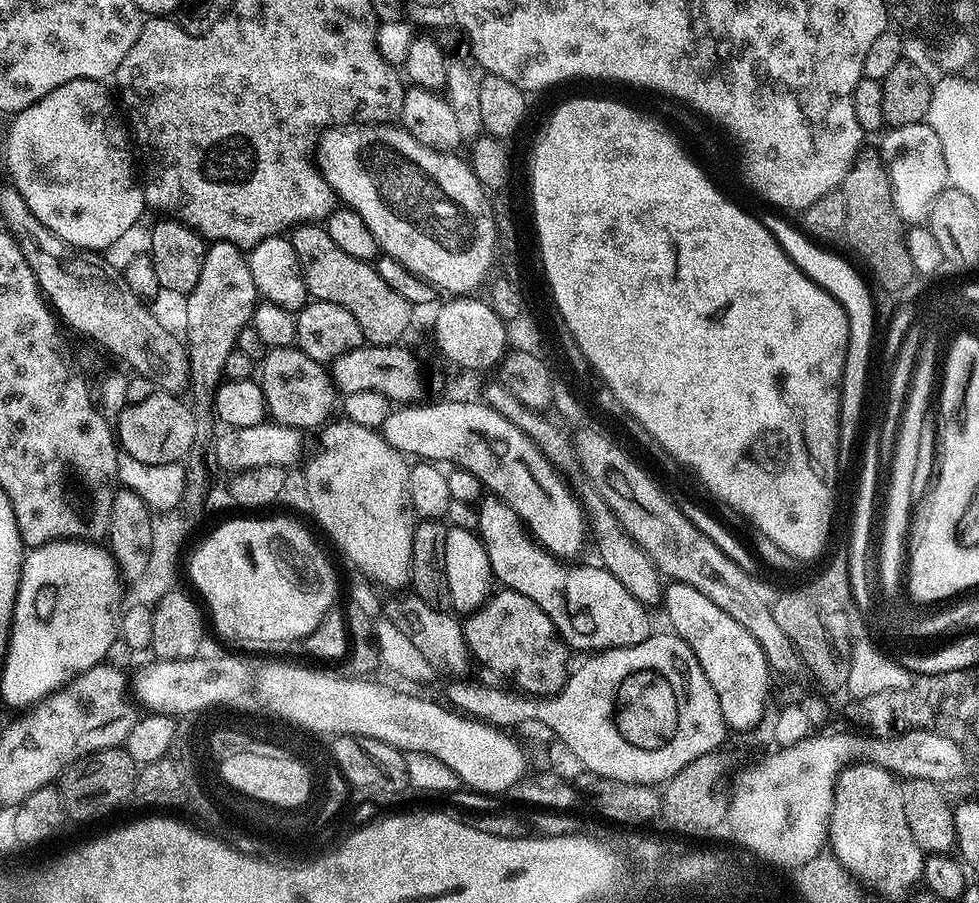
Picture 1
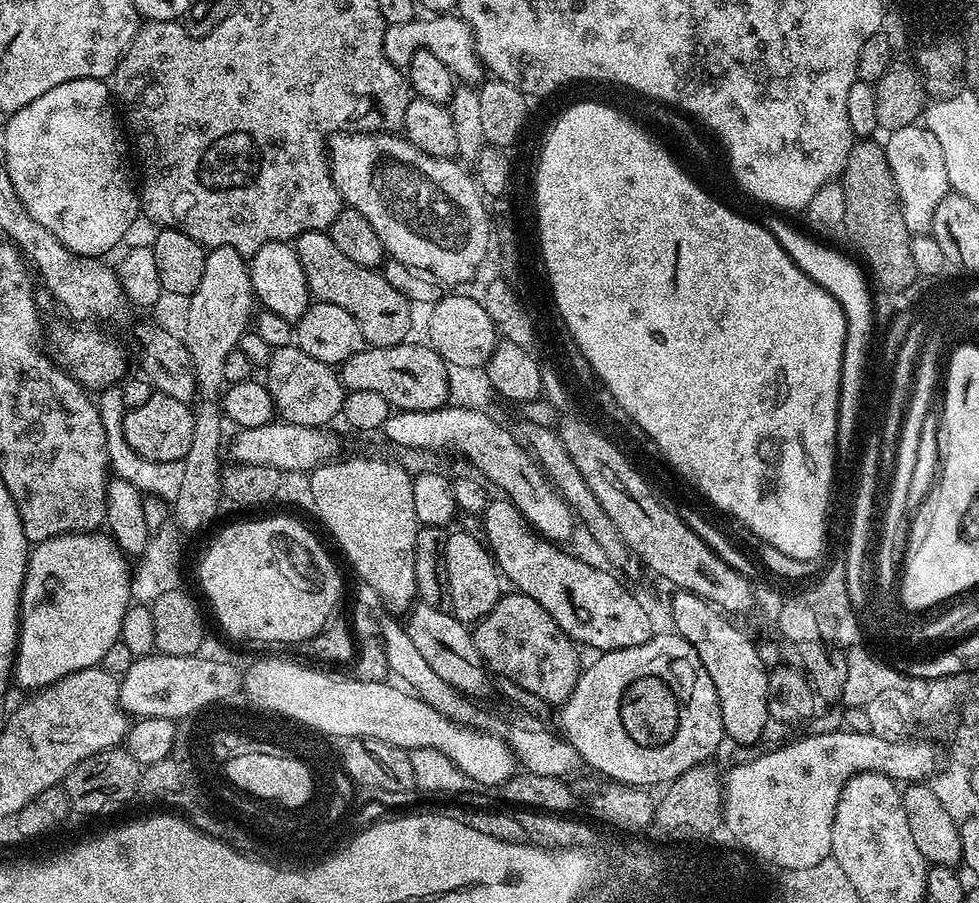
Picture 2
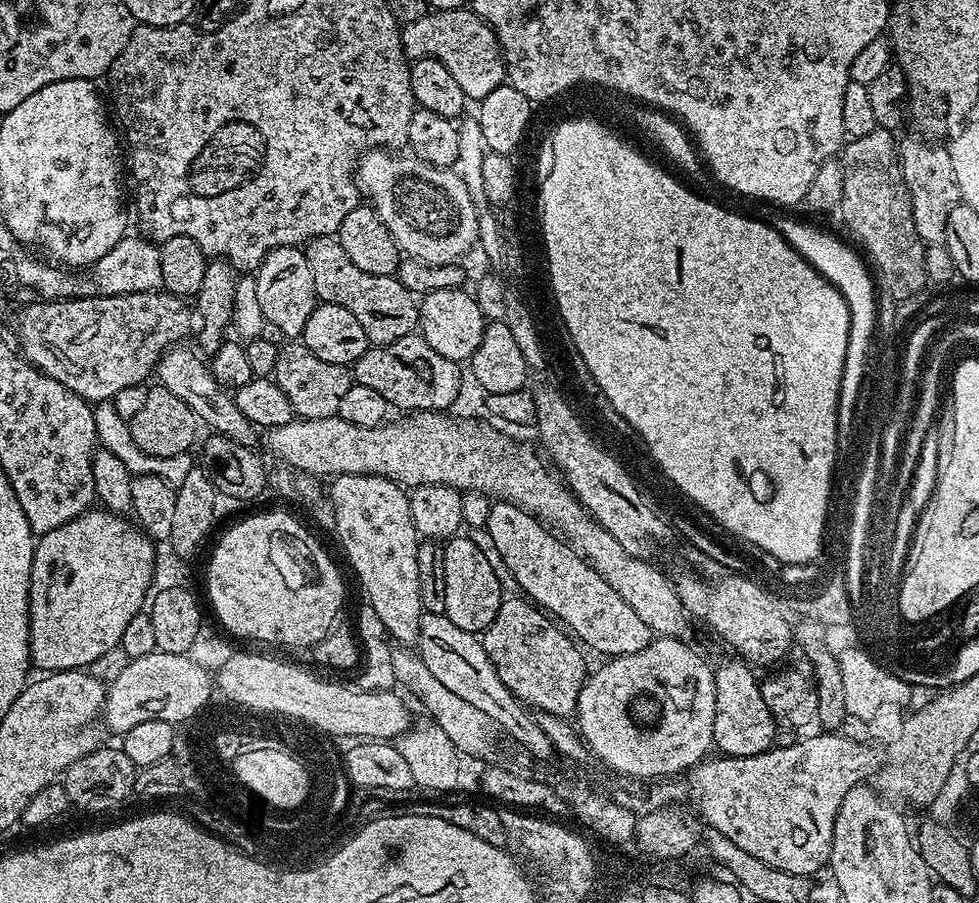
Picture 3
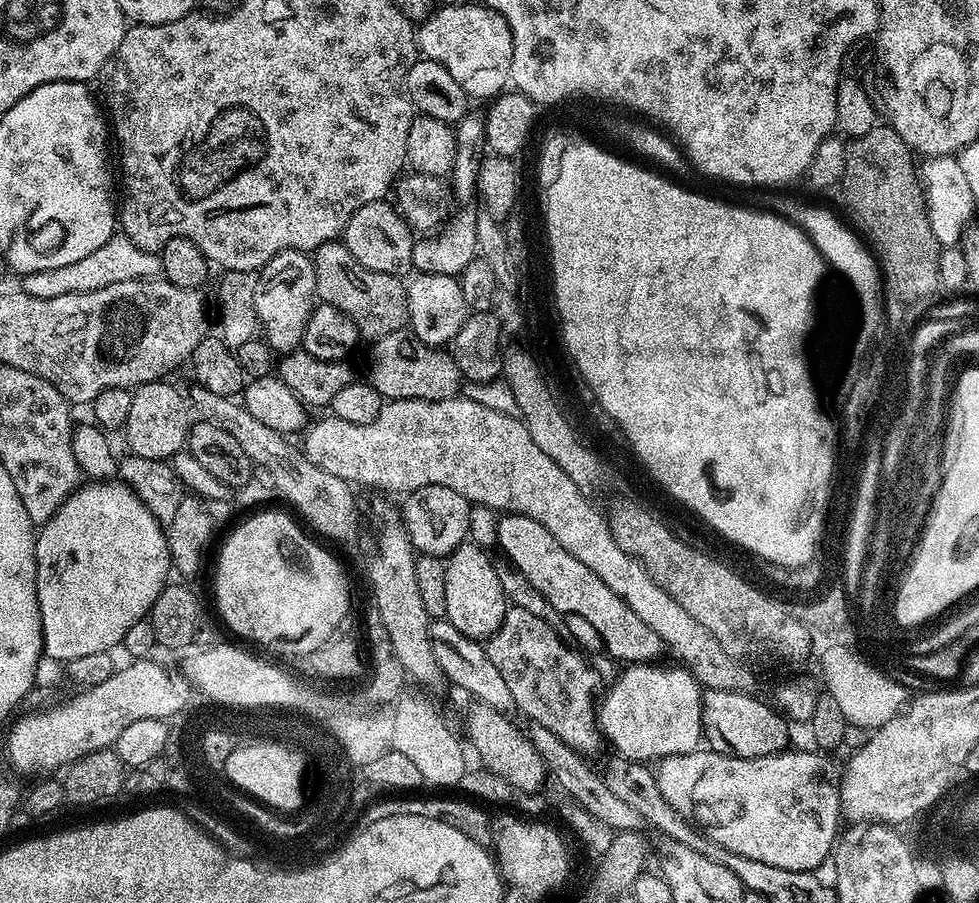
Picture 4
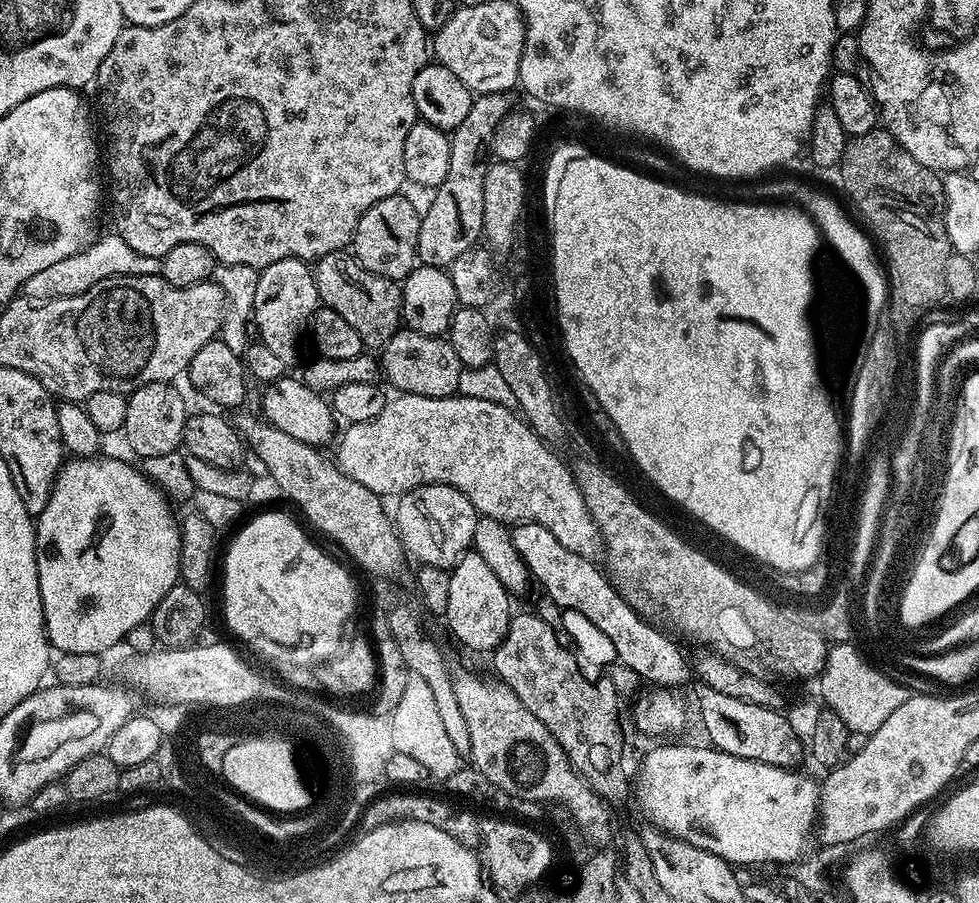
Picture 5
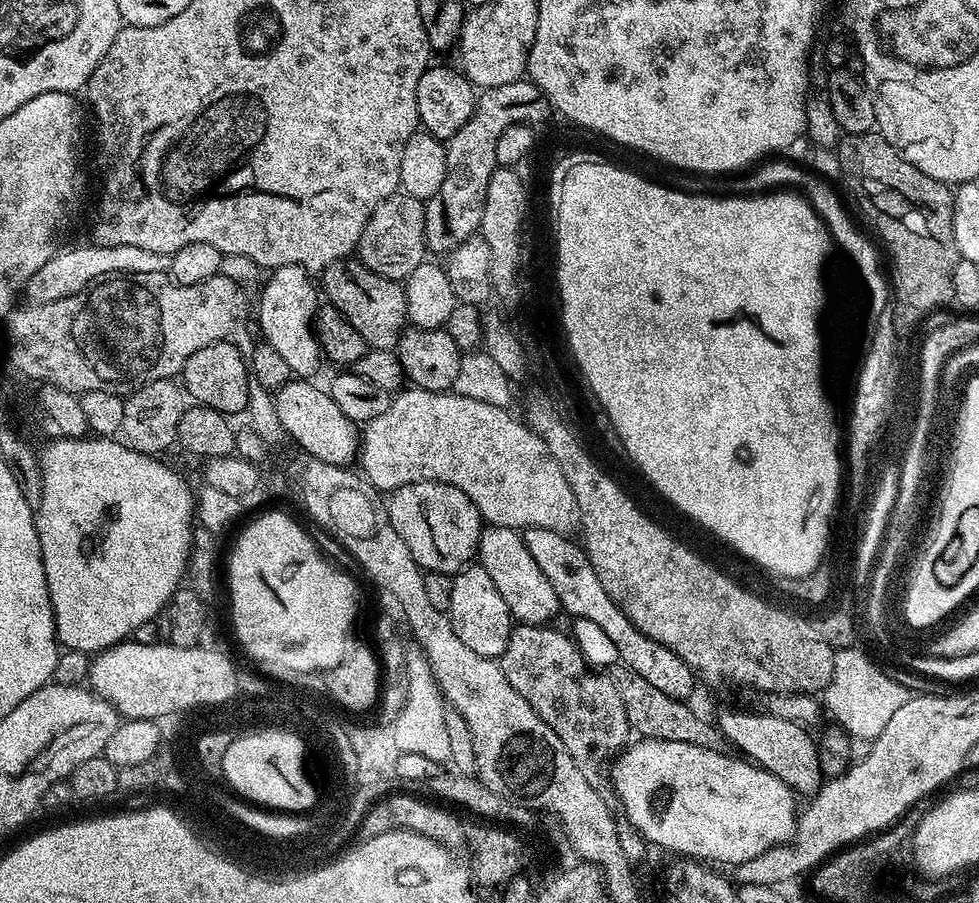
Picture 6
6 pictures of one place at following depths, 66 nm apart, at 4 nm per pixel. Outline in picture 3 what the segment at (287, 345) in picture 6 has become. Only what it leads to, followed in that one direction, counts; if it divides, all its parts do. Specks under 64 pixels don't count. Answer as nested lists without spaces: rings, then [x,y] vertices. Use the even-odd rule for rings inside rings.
[[[303,247],[279,248],[260,263],[254,273],[256,295],[255,311],[264,315],[265,324],[278,326],[285,338],[303,337],[306,321],[318,303],[314,290],[314,277],[310,274],[310,262],[306,262]]]

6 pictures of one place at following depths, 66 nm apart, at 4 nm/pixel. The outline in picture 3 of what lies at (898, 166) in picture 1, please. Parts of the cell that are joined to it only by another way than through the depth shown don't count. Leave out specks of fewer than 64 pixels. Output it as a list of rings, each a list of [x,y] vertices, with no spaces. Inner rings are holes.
[[[919,139],[899,141],[900,169],[912,199],[914,226],[921,240],[925,245],[944,244],[947,234],[947,216],[951,208],[960,200],[960,187],[954,178],[954,165],[950,163],[947,147],[940,142]]]

